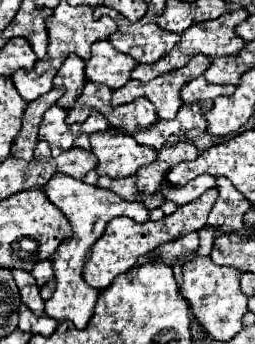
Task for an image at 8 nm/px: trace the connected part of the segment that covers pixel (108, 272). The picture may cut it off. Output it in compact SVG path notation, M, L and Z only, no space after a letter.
M209 188L203 196L199 196L197 200L185 204L185 206L179 206L177 212L173 212L171 216L165 216L157 222L153 220L147 220L143 224L131 220L131 218L113 218L105 232L101 234L101 238L91 246L91 256L83 268L83 278L89 286L97 288L97 290L103 290L107 286L113 284L113 280L127 272L129 268L135 266L135 260L147 252L151 252L153 248L169 242L169 240L175 240L179 236L185 236L187 232L195 232L199 230L201 226L205 226L207 222L207 214L211 212L211 206L213 202L217 200L217 188Z

